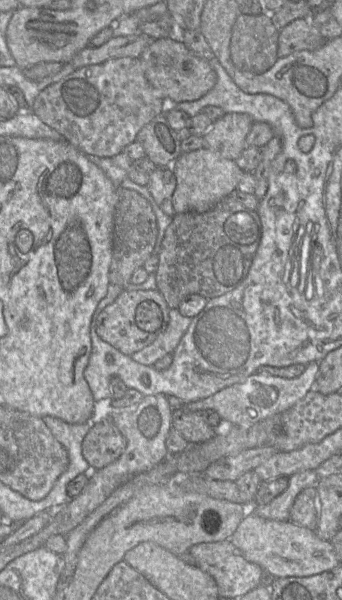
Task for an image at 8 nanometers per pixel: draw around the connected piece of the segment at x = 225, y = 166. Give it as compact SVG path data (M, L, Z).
M201 148L181 153L173 163L176 187L172 195L172 205L176 214L185 212L207 212L219 201L229 196L245 173L235 160L227 159L218 153Z

